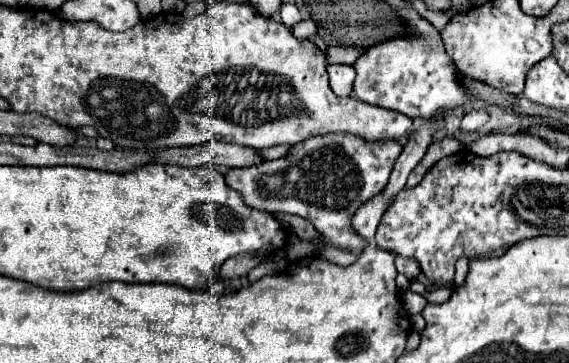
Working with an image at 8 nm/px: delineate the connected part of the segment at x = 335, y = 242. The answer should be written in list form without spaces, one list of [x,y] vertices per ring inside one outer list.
[[[332,132],[332,134],[324,134],[324,136],[316,136],[310,138],[308,144],[312,146],[308,150],[308,156],[302,158],[292,158],[292,156],[284,156],[278,160],[268,160],[262,162],[258,166],[250,166],[250,168],[232,168],[226,172],[226,184],[240,192],[244,198],[244,204],[248,204],[250,208],[256,210],[264,210],[264,212],[288,212],[288,214],[298,214],[300,218],[310,220],[316,230],[336,248],[342,250],[362,250],[366,246],[366,240],[362,240],[356,232],[352,232],[350,228],[350,218],[352,214],[366,204],[372,198],[372,192],[380,194],[390,178],[394,164],[402,152],[398,140],[376,140],[376,142],[368,142],[362,140],[354,134],[344,134],[344,132]]]

